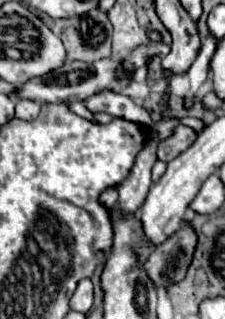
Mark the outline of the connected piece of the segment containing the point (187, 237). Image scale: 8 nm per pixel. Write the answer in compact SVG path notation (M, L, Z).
M183 224L169 240L157 246L157 250L147 258L147 272L157 282L157 286L171 286L183 280L187 266L197 244L197 236L191 226Z

